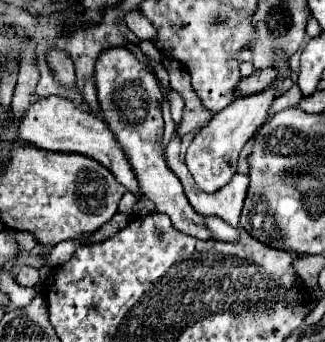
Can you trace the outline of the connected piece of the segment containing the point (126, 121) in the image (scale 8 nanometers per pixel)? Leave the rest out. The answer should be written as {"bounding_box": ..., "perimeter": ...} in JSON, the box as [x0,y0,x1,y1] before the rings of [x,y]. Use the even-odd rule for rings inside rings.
{"bounding_box":[95,46,211,240],"perimeter":[[[123,46],[105,48],[95,64],[95,84],[97,98],[101,106],[101,116],[113,132],[115,140],[123,148],[135,178],[141,188],[141,198],[151,200],[157,212],[163,212],[171,218],[173,226],[185,234],[207,240],[211,238],[209,230],[203,226],[203,218],[191,210],[183,186],[167,166],[165,148],[163,148],[163,118],[161,118],[161,88],[153,72],[149,72],[139,60]]]}

